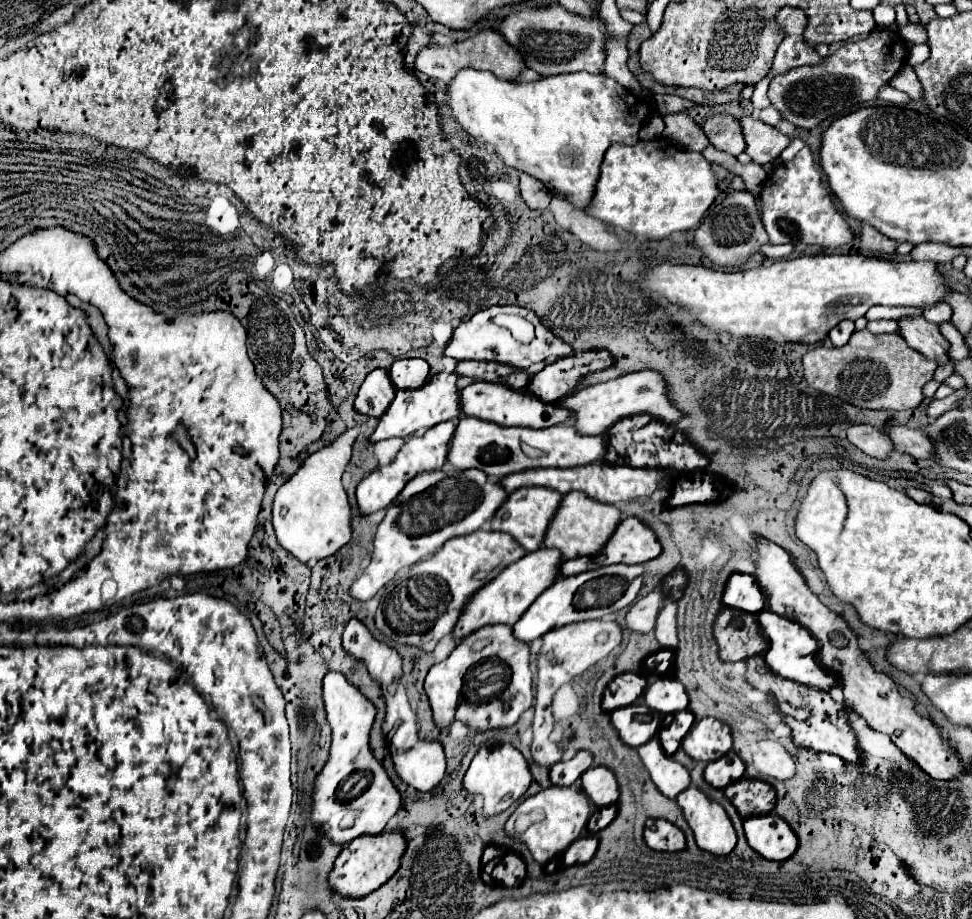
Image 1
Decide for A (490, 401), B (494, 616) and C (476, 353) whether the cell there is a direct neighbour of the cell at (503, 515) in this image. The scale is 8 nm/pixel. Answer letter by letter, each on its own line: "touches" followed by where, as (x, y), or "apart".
A: apart
B: touches (534, 550)
C: apart

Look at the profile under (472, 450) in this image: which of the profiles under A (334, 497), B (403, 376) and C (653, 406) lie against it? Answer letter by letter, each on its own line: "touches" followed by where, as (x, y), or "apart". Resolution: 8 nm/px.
A: apart
B: apart
C: touches (588, 434)

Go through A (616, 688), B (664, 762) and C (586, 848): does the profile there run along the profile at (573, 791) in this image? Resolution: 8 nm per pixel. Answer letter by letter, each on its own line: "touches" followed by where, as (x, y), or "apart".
A: apart
B: apart
C: touches (571, 843)

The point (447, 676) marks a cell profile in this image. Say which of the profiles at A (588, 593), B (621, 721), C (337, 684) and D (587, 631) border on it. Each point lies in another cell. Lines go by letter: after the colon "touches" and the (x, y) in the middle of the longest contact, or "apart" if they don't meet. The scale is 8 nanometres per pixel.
A: touches (517, 637)
B: apart
C: apart
D: touches (534, 690)

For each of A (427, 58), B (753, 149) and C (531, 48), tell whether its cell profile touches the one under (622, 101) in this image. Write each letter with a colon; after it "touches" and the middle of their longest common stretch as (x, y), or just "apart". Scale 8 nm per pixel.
A: touches (482, 70)
B: apart
C: touches (574, 72)

